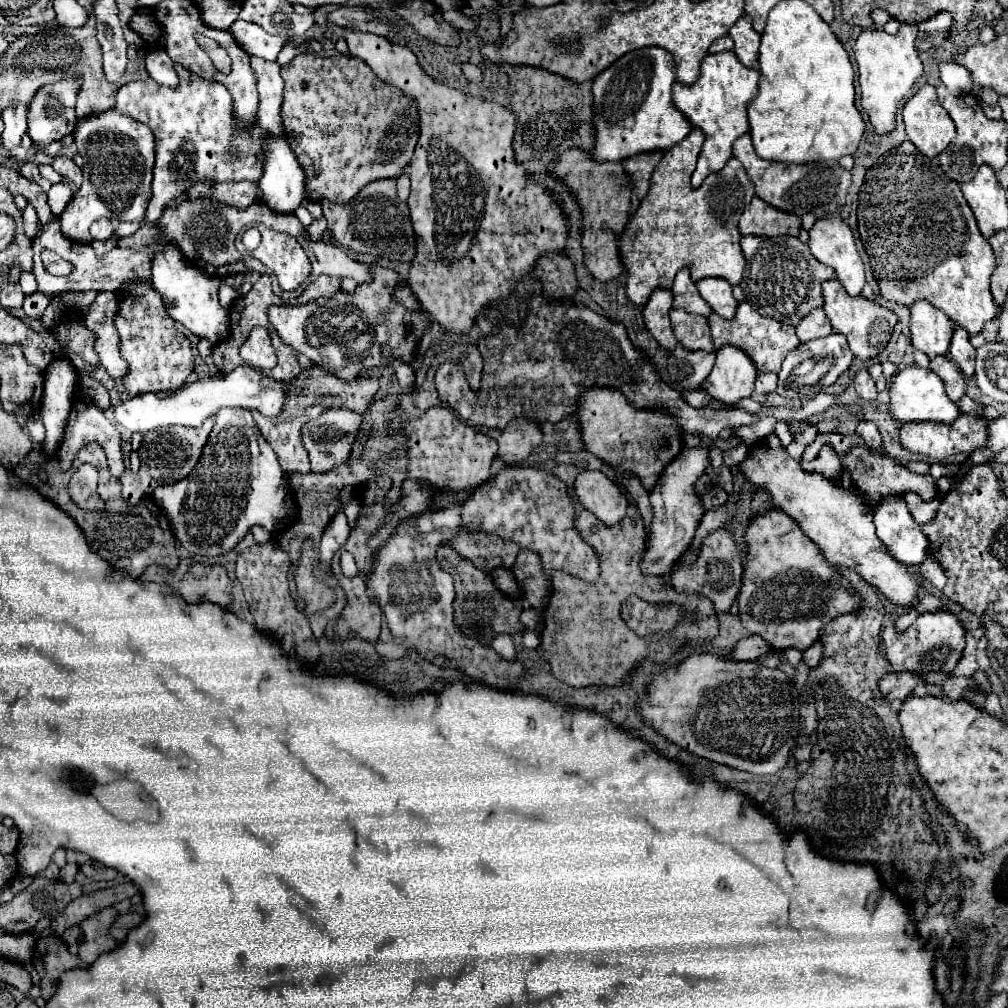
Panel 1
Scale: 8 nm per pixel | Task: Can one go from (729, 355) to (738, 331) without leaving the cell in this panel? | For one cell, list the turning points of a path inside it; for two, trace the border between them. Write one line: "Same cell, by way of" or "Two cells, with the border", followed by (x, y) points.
Two cells, with the border (717, 350), (727, 344), (732, 344), (744, 350), (753, 359), (758, 373)

